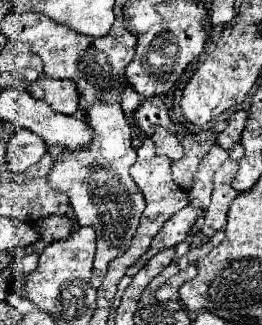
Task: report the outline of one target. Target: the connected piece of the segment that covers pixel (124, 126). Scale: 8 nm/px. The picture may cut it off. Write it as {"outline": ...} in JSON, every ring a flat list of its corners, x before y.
{"outline":[[94,102,90,110,84,112,84,120,96,132,90,148,62,152,52,166,52,172,48,174,48,182,52,188,66,192,70,202,74,202,76,224,94,226,96,230,96,260,90,282,98,288,106,276,108,264,130,248,146,202,128,172,136,162,136,150,132,148,132,130,126,122,126,116,122,114,120,104]]}

